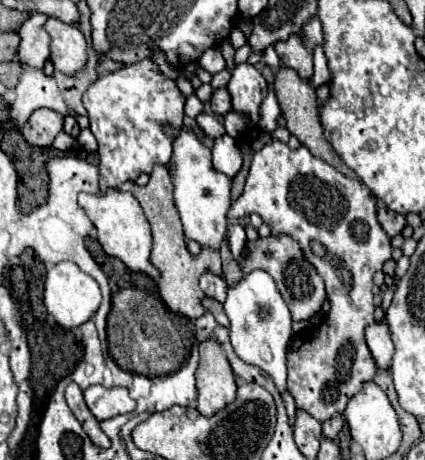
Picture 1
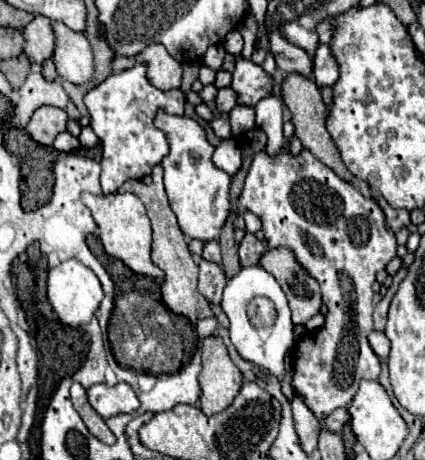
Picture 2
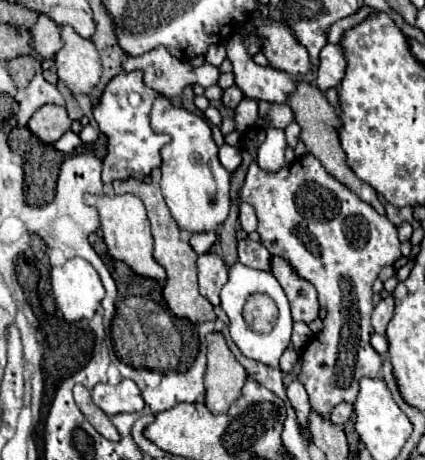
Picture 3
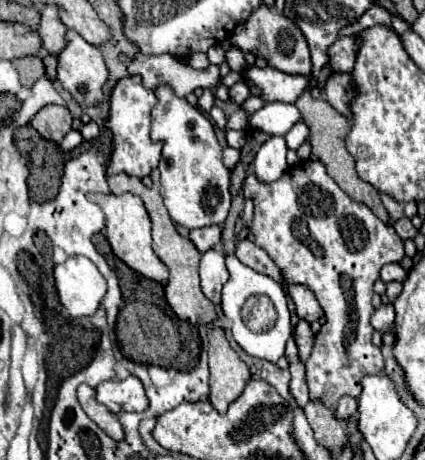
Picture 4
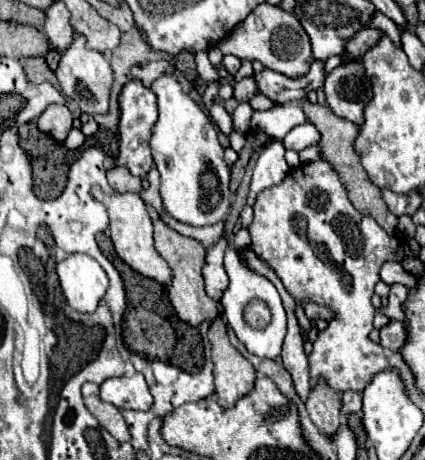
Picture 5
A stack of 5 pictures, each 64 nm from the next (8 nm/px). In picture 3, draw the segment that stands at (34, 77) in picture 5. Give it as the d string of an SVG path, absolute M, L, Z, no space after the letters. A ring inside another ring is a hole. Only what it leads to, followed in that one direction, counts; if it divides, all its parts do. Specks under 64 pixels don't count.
M20 56L10 62L6 62L8 72L12 72L12 80L18 88L26 88L26 84L32 80L32 76L38 70L38 60L34 56Z

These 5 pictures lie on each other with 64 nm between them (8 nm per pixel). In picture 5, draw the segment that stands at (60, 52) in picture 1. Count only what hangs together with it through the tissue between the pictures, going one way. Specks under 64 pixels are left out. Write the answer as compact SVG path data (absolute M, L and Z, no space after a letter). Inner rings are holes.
M76 34L70 48L62 54L60 64L56 68L56 76L60 80L62 92L68 98L76 100L82 112L104 114L108 110L108 94L110 94L110 86L112 86L112 68L100 52L90 50L86 46L86 40L82 34Z

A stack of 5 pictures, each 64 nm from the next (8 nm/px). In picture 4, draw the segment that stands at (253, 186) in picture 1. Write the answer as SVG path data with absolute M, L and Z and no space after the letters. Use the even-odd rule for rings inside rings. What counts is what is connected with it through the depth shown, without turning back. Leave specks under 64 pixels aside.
M300 160L296 166L290 168L292 170L286 170L274 182L262 182L254 176L254 172L250 172L244 180L242 190L244 198L250 198L254 202L254 222L250 232L256 236L256 244L268 252L268 256L276 262L288 282L306 284L308 288L312 288L324 311L326 322L316 334L312 354L306 362L306 384L310 388L310 400L320 400L322 404L334 406L340 396L360 396L362 376L380 374L384 370L384 358L380 354L380 348L372 344L372 286L378 280L378 272L386 262L400 262L404 258L404 248L394 226L374 216L368 206L352 200L326 174L326 168L320 164L320 160Z

